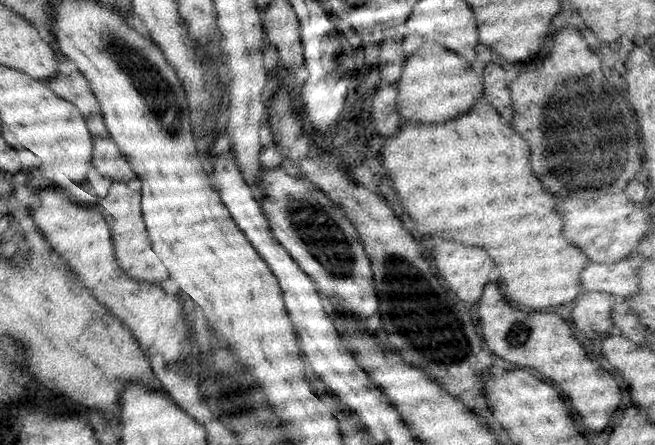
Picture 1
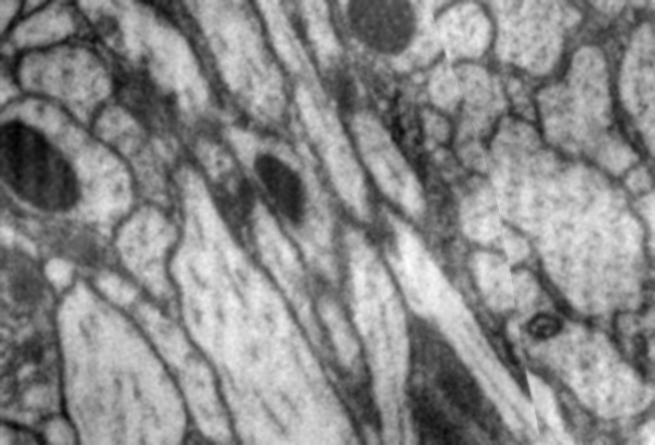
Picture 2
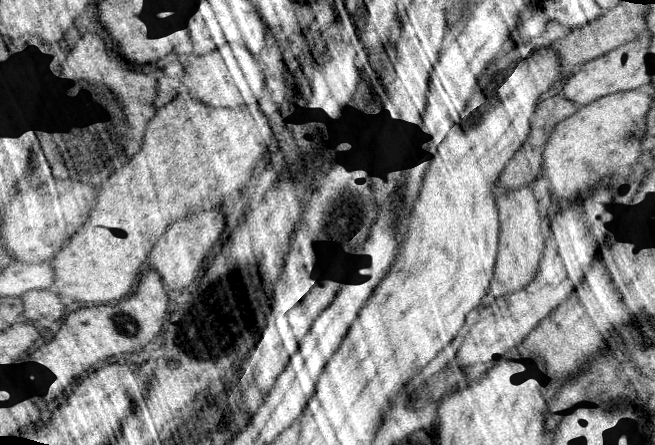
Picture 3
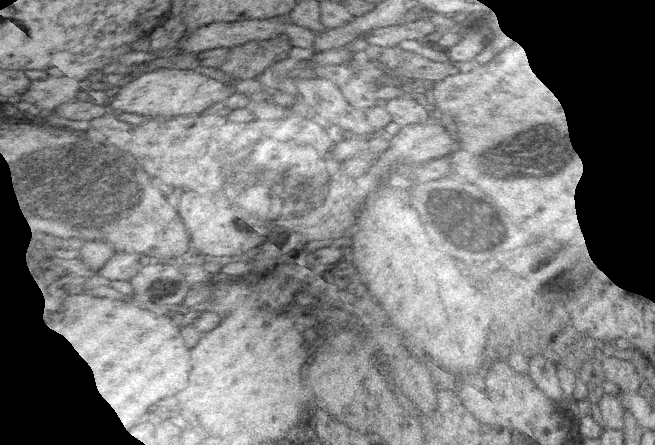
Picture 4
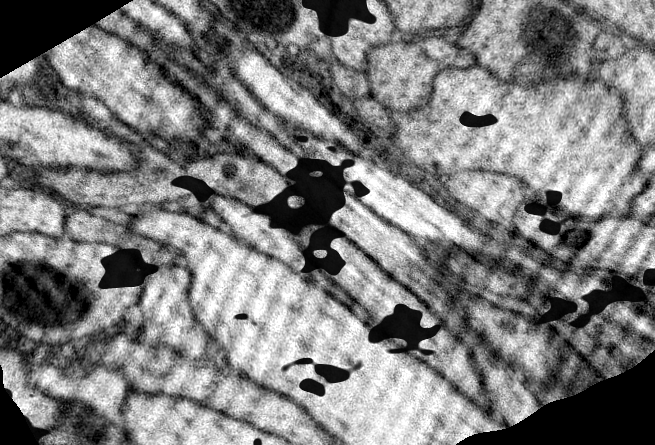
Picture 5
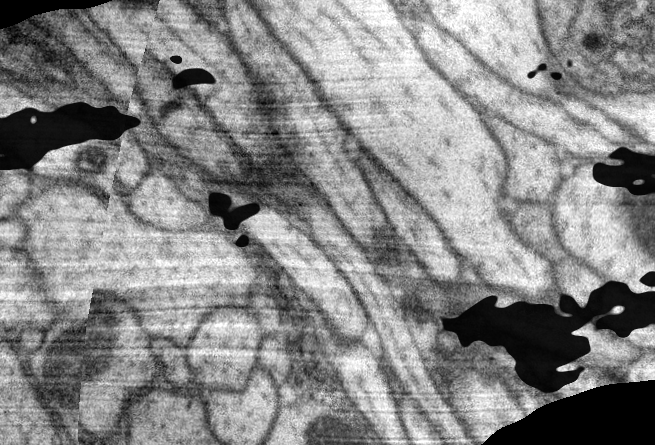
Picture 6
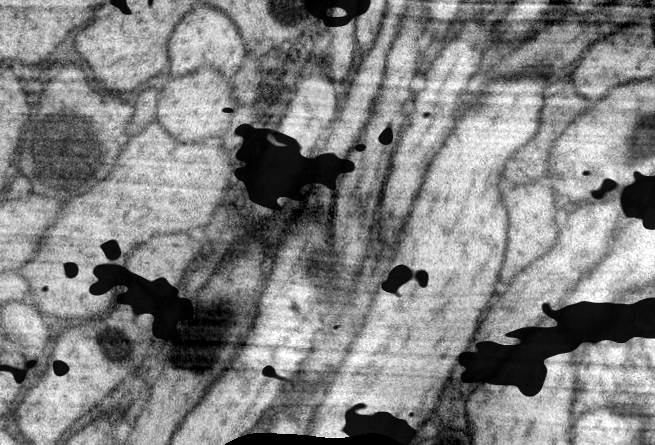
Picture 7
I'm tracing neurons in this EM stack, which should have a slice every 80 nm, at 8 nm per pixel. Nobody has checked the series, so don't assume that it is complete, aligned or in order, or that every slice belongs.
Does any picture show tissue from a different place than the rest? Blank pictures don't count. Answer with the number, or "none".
4

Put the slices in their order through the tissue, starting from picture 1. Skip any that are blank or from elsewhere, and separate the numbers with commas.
1, 3, 7, 6, 5, 2

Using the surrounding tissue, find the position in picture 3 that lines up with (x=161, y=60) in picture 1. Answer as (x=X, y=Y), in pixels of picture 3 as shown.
(x=498, y=55)

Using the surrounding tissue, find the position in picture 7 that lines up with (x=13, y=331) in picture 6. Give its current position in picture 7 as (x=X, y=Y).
(x=0, y=198)

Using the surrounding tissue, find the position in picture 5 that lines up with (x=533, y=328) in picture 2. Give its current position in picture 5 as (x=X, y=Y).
(x=571, y=242)

